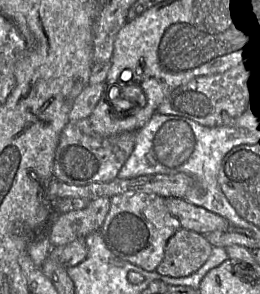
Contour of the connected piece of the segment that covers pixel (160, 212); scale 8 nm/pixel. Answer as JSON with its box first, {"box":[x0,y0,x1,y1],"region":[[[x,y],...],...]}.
{"box":[100,193,180,271],"region":[[[127,193],[110,198],[111,204],[100,230],[108,248],[120,259],[146,271],[156,271],[164,258],[168,240],[180,229],[179,220],[173,216],[165,198],[153,193]]]}

